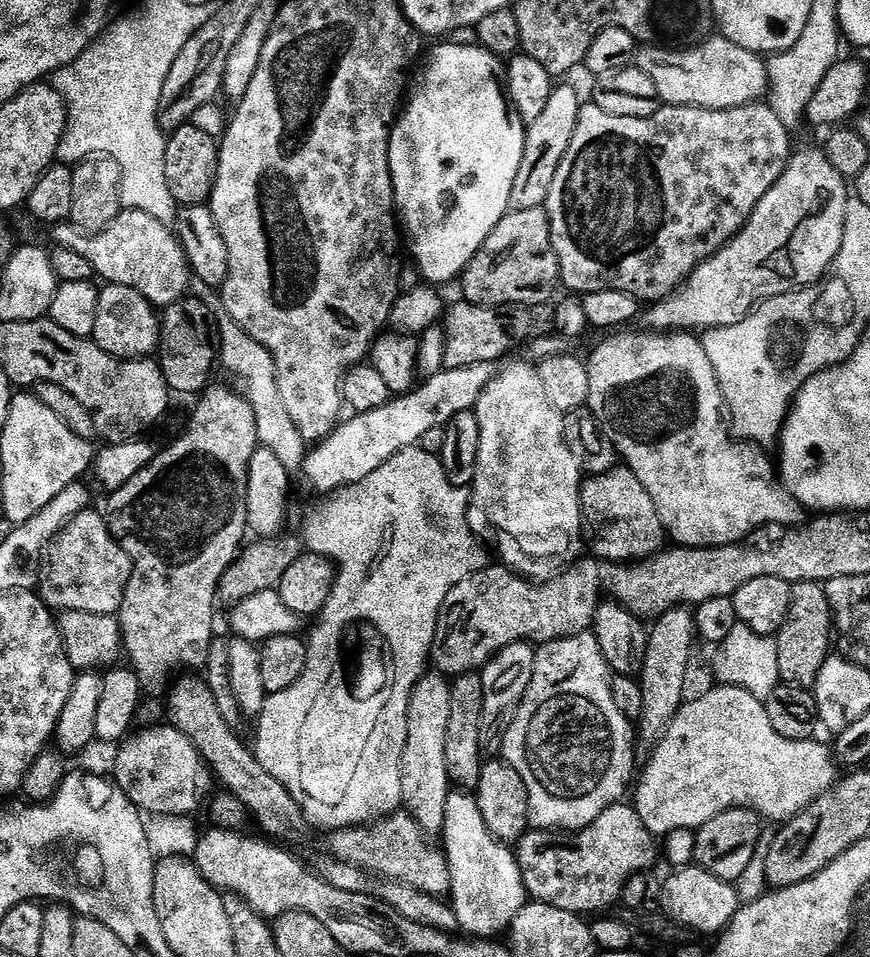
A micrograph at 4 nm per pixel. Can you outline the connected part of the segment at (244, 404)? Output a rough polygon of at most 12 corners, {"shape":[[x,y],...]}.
{"shape":[[205,388],[107,497],[145,689],[205,667],[248,532],[254,406]]}

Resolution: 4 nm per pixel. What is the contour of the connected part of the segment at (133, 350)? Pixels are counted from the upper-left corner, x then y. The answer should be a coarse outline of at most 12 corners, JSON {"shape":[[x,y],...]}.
{"shape":[[100,288],[91,339],[120,360],[160,343],[157,309],[138,290]]}

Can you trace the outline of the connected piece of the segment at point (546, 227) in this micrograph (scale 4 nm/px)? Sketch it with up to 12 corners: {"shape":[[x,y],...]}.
{"shape":[[509,211],[458,285],[474,306],[536,308],[560,280],[548,213]]}

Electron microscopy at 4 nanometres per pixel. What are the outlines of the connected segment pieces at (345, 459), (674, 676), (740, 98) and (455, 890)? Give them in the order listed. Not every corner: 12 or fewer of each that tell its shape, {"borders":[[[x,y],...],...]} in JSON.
{"borders":[[[487,364],[445,368],[349,415],[302,472],[320,494],[362,482],[426,430],[473,411]],[[657,617],[638,677],[638,736],[655,745],[685,703],[695,617]],[[719,34],[634,64],[668,106],[763,101],[767,63]],[[449,795],[442,851],[460,932],[507,933],[526,905],[513,849],[475,795]]]}

